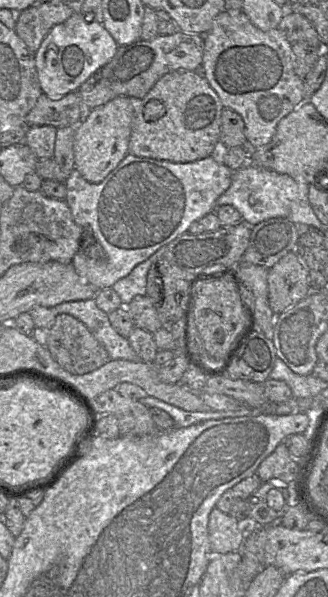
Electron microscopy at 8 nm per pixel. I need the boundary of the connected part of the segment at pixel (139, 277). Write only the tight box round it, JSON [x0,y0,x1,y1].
[112,246,165,306]

